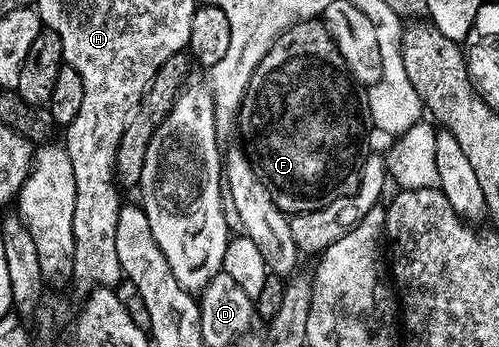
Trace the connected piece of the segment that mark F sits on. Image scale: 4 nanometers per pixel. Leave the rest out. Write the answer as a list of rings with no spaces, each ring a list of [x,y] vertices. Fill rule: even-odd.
[[[321,19],[300,21],[279,34],[267,55],[263,55],[259,67],[255,67],[239,110],[239,141],[255,175],[259,175],[263,187],[271,191],[271,199],[285,214],[319,211],[335,203],[335,199],[351,195],[359,187],[359,175],[367,156],[367,117],[357,92],[359,86]]]

